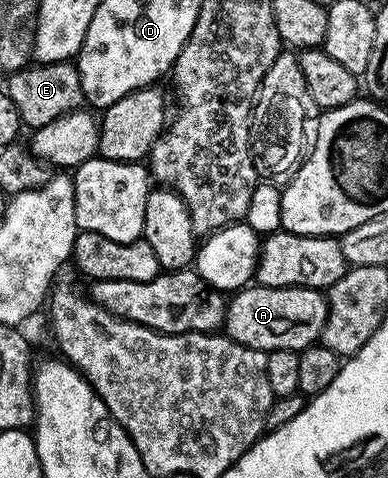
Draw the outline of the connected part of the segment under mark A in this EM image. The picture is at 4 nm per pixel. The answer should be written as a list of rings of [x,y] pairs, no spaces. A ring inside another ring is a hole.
[[[245,286],[227,301],[223,331],[231,340],[260,352],[288,350],[299,353],[317,343],[326,326],[328,297],[318,288]]]

